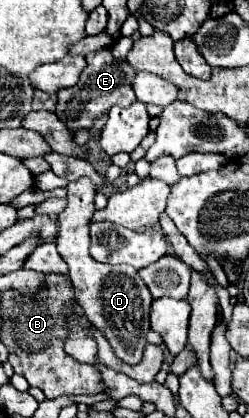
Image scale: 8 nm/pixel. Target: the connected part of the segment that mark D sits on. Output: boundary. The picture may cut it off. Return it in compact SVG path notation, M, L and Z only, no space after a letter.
M75 181L67 187L67 207L57 215L59 231L57 231L57 251L63 261L69 265L69 277L73 281L73 291L77 303L83 307L85 317L105 335L117 359L127 365L137 365L143 357L143 349L147 345L149 331L149 309L151 309L151 293L147 285L143 285L139 273L131 265L103 265L89 255L87 235L89 235L89 219L95 211L93 197L95 187L91 181Z

